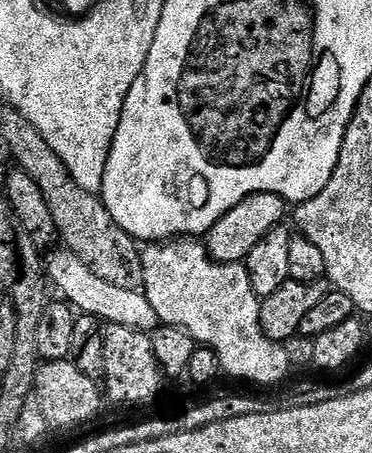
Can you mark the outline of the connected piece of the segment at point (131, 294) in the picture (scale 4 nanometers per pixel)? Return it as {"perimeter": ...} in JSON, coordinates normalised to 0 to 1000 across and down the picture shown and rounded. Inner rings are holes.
{"perimeter":[[[183,547],[140,550],[124,572],[124,603],[140,629],[164,640],[161,649],[199,682],[277,704],[277,711],[315,717],[341,717],[392,733],[422,726],[427,709],[422,691],[395,662],[390,649],[371,638],[325,636],[296,627],[288,618],[245,598],[226,574]]]}

